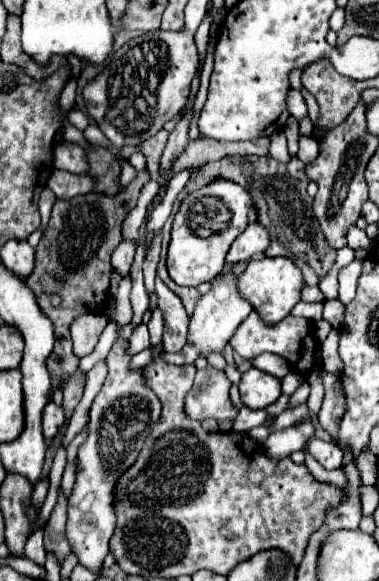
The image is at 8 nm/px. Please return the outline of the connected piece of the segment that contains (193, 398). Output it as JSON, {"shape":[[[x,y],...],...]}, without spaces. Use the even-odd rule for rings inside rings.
{"shape":[[[206,365],[204,369],[196,369],[194,387],[186,397],[186,413],[192,419],[234,419],[236,409],[230,407],[228,397],[230,381],[224,371]]]}

